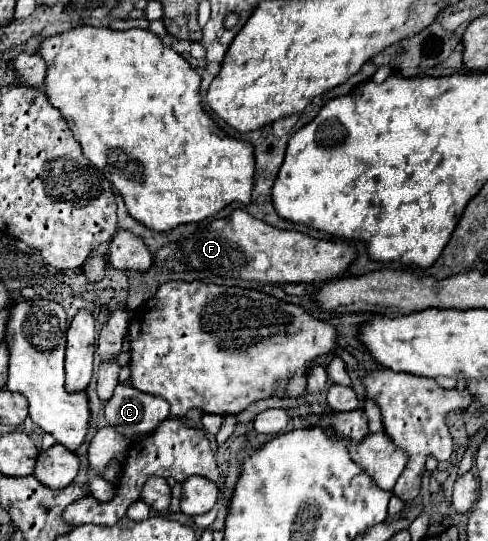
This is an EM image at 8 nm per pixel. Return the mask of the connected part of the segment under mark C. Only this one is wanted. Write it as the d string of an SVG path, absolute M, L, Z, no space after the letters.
M117 384L113 396L105 402L105 420L125 438L141 432L153 432L169 416L169 404L163 398L143 394L133 386Z

